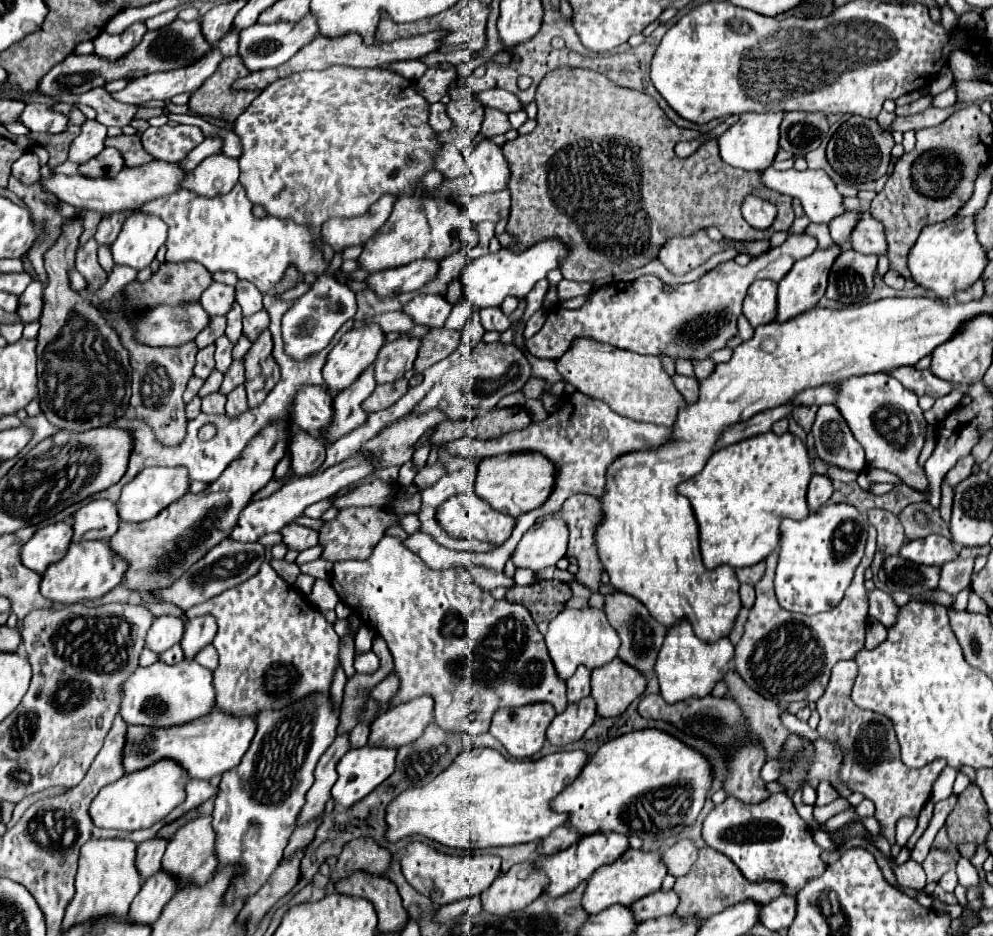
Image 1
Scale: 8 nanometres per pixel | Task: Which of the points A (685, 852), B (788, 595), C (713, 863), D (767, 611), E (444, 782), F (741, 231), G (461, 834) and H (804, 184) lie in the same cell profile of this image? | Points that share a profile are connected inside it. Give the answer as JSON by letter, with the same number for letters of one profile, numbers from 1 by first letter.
{"A":1,"B":2,"C":3,"D":4,"E":5,"F":6,"G":5,"H":7}

